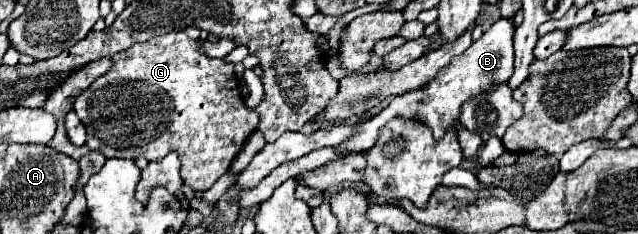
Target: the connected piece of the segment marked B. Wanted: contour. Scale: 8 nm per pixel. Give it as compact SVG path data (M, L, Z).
M501 17L483 33L483 37L479 41L473 41L473 45L463 55L459 55L445 69L441 69L441 73L437 73L435 79L431 79L429 83L425 83L425 87L421 87L413 93L395 97L379 115L365 121L361 125L359 133L355 133L347 141L343 141L337 149L339 151L367 151L369 147L375 145L375 141L379 137L379 129L393 117L421 119L423 123L427 123L431 127L431 131L437 139L443 137L443 133L449 127L459 125L457 119L459 119L463 101L467 101L473 95L479 95L483 91L489 91L493 87L493 83L507 83L507 79L513 75L513 33L515 33L513 19Z

